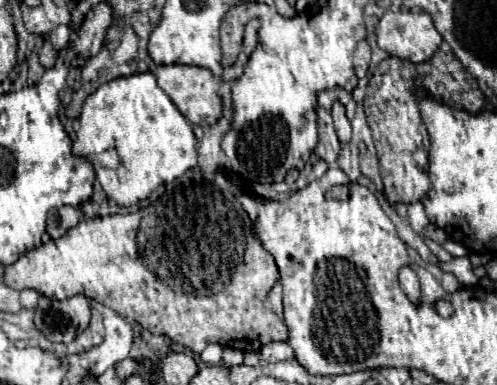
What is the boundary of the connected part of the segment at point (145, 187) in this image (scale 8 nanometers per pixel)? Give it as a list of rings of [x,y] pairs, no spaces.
[[[151,72],[115,78],[101,84],[93,94],[89,94],[79,116],[79,130],[71,150],[73,156],[91,158],[95,178],[99,180],[107,198],[117,206],[133,206],[139,200],[145,200],[159,184],[173,182],[197,164],[197,138],[185,116],[157,86],[157,80]]]

